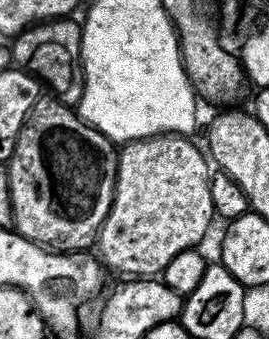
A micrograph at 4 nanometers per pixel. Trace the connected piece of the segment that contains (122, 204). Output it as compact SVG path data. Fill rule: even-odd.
M159 134L157 138L141 138L121 147L114 204L96 239L97 257L109 269L111 266L122 274L130 274L126 276L161 275L178 253L195 249L197 242L209 232L210 221L216 218L210 191L212 166L207 155L203 151L202 155L190 141L186 136Z

